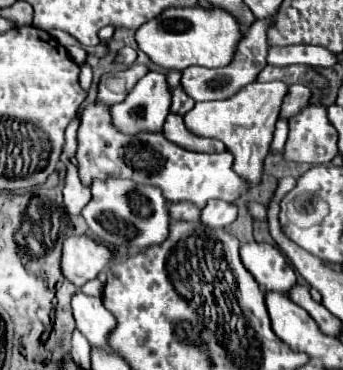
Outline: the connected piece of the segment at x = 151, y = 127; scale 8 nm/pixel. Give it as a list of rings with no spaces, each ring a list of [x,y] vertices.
[[[149,71],[145,77],[141,77],[137,81],[137,85],[129,91],[125,101],[109,107],[109,115],[113,117],[113,125],[117,125],[117,129],[125,135],[143,133],[143,131],[159,133],[163,127],[163,121],[169,113],[169,105],[171,105],[171,93],[169,93],[167,83],[165,83],[165,73]]]

